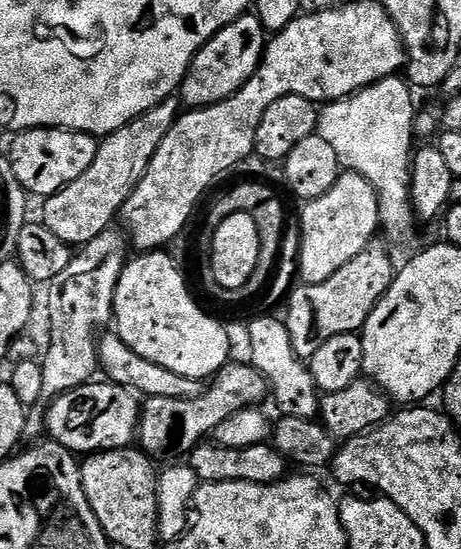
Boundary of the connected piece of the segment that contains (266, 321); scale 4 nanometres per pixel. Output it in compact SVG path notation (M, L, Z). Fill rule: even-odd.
M258 316L250 324L250 357L249 363L254 371L266 379L272 389L272 400L282 407L282 416L315 419L320 412L320 393L312 378L307 361L302 360L292 346L292 338L286 329L285 319L274 316Z

